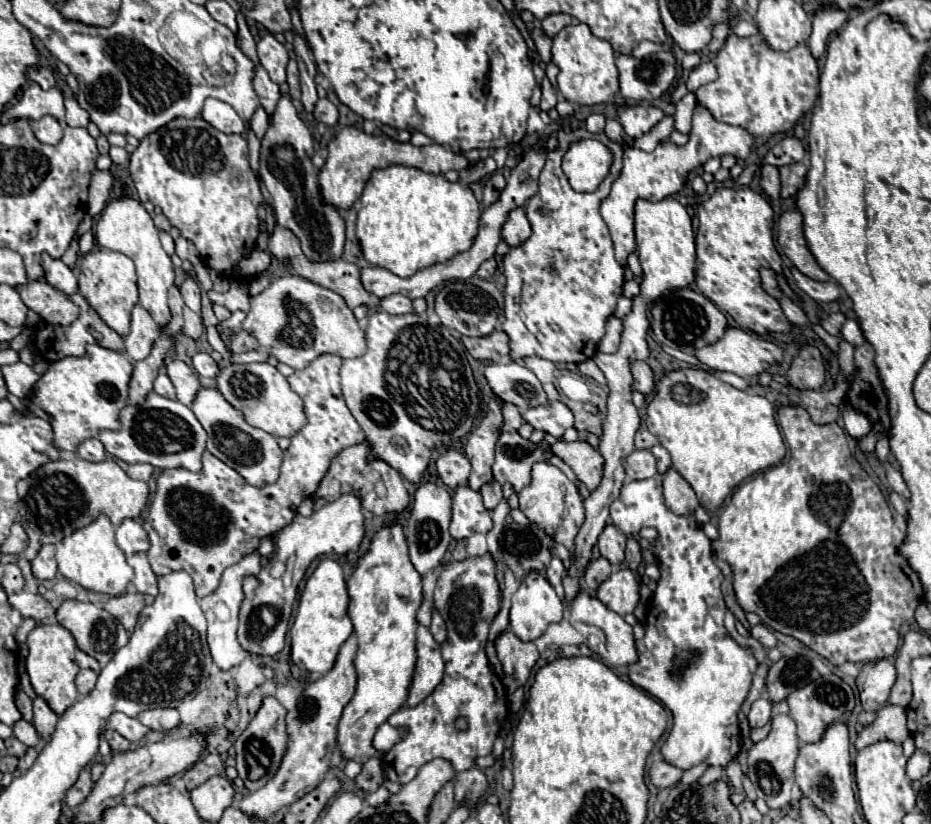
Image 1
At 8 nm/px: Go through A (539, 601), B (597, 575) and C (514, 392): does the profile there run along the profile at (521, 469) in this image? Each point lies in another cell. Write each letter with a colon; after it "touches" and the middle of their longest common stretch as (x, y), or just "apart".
A: apart
B: apart
C: apart

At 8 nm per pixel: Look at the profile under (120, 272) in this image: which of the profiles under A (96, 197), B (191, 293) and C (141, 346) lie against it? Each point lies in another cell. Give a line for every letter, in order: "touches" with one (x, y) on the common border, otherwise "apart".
A: apart
B: apart
C: touches (129, 319)

